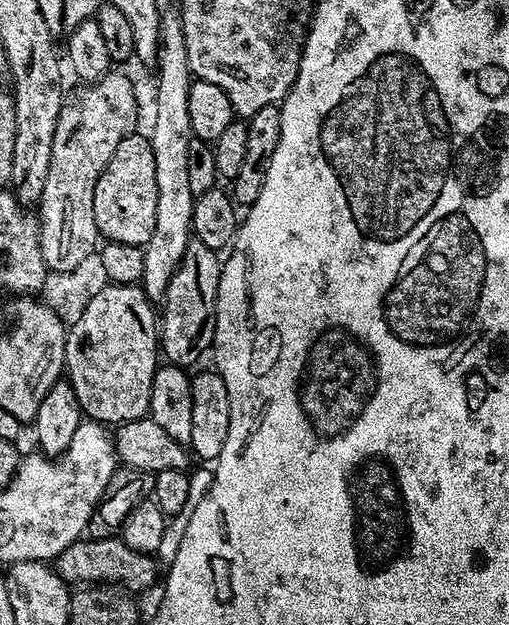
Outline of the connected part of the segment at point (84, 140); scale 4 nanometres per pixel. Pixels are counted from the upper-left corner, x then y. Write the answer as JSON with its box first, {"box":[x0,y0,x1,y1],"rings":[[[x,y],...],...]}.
{"box":[39,71,137,272],"rings":[[[110,71],[98,81],[85,83],[61,103],[59,123],[55,123],[55,143],[51,143],[51,168],[47,170],[47,183],[39,202],[41,234],[39,247],[43,251],[45,268],[55,272],[71,272],[86,264],[98,248],[99,234],[95,223],[95,187],[103,175],[108,161],[125,136],[134,132],[137,126],[137,93],[133,85],[121,73]]]}

